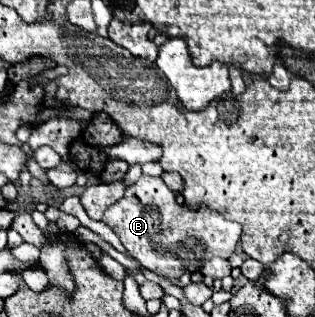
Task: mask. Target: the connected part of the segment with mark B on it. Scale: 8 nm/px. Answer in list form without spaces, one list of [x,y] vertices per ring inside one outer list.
[[[142,176],[136,184],[128,186],[126,194],[108,206],[102,222],[116,232],[124,248],[142,268],[170,280],[178,280],[184,272],[200,270],[200,266],[214,256],[230,258],[242,234],[240,224],[226,220],[222,214],[216,214],[216,210],[190,210],[188,206],[180,206],[164,180],[152,176]]]

